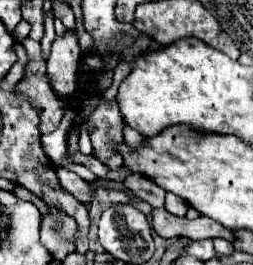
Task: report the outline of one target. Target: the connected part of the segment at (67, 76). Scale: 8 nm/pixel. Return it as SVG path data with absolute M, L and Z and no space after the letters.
M66 30L62 36L56 36L48 56L48 78L52 82L54 92L58 98L66 98L76 90L76 70L80 60L80 46L78 46L78 32Z

